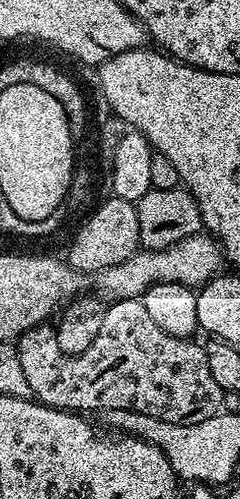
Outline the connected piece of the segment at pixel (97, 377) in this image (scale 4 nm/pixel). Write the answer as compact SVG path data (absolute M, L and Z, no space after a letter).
M137 298L113 300L104 313L100 333L79 355L61 354L56 331L46 325L19 335L16 346L30 395L46 407L75 413L128 409L156 417L160 423L176 424L208 421L224 407L224 392L208 370L206 348L194 342L164 333Z

